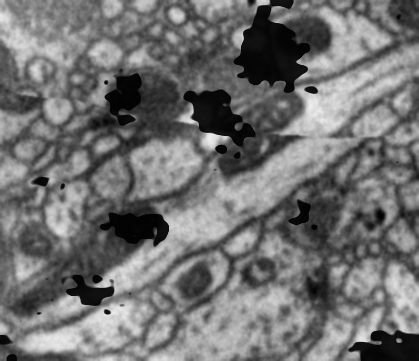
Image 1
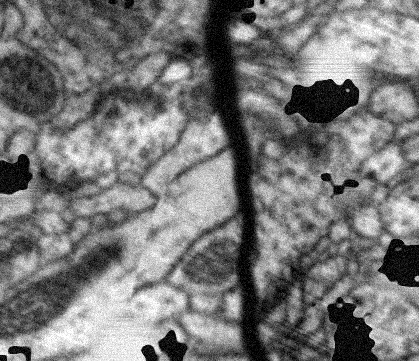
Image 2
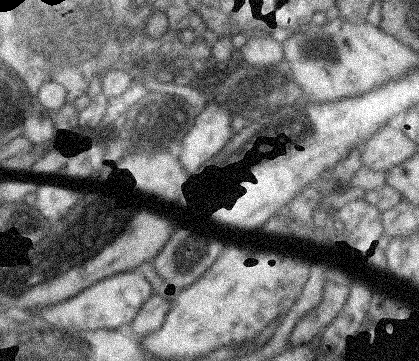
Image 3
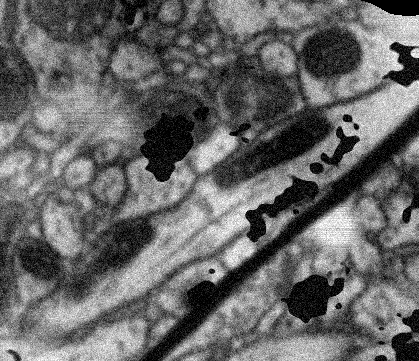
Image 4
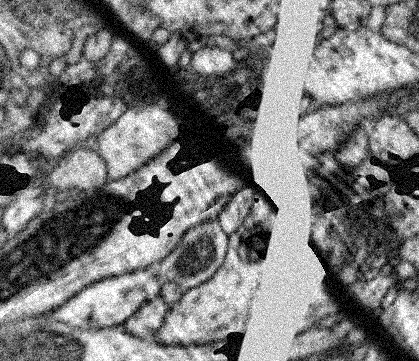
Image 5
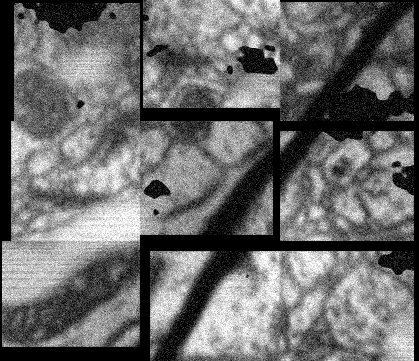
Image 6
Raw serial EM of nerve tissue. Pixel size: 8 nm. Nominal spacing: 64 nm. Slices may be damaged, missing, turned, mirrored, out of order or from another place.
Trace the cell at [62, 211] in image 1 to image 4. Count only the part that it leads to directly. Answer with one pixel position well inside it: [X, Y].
[61, 225]

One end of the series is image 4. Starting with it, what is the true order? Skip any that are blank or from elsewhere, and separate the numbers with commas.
4, 1, 3, 5, 6, 2

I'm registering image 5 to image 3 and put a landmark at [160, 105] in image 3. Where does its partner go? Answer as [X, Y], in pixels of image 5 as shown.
[139, 69]

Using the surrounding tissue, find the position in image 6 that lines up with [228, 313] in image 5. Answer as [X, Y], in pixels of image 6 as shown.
[215, 348]

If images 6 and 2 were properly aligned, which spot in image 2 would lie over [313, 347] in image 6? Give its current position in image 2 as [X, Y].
[306, 354]

